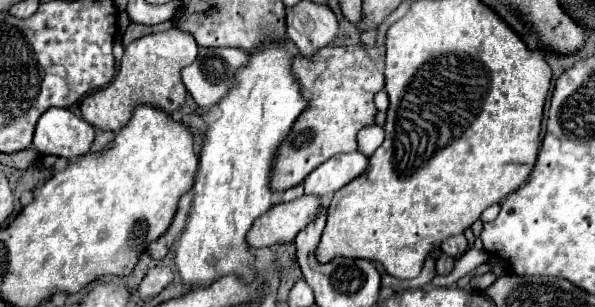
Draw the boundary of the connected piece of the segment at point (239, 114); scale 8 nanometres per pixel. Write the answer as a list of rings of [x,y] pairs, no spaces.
[[[264,44],[258,52],[250,54],[250,64],[236,72],[238,86],[232,88],[216,106],[222,110],[220,118],[208,126],[204,146],[200,152],[200,168],[198,178],[194,184],[194,200],[190,208],[188,222],[176,240],[176,268],[190,288],[208,286],[210,282],[218,280],[226,274],[238,274],[244,280],[252,280],[254,276],[254,256],[246,244],[246,232],[250,230],[252,222],[262,216],[266,210],[272,208],[274,194],[270,190],[270,168],[272,158],[280,140],[288,134],[294,120],[306,108],[306,100],[302,98],[300,86],[296,84],[294,76],[290,76],[290,62],[292,56],[288,54],[286,46],[280,44]]]

